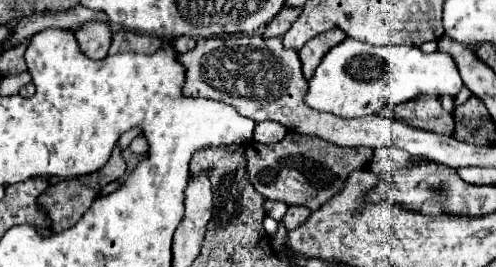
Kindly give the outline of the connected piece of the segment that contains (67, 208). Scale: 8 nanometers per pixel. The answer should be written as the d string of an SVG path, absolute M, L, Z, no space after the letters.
M116 147L116 149L112 151L110 161L108 161L100 171L94 171L94 173L84 175L84 177L80 177L80 179L76 177L76 179L70 179L70 181L60 181L60 183L52 185L46 193L42 193L40 199L38 199L38 205L48 211L54 233L66 231L66 229L70 229L72 225L76 225L78 219L88 211L88 207L92 205L92 201L96 199L100 187L106 185L106 183L110 183L110 181L116 181L118 177L122 177L124 171L126 171L126 165L124 165L124 159L122 159L122 155L120 155L120 149Z

